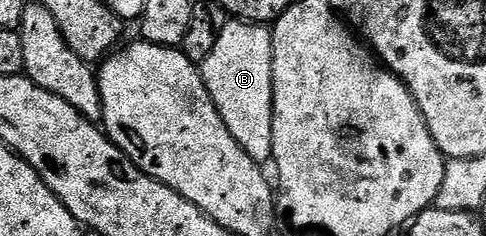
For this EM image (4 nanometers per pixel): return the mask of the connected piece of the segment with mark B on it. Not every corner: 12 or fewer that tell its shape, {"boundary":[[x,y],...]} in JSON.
{"boundary":[[227,21],[201,62],[232,136],[274,157],[274,35]]}

